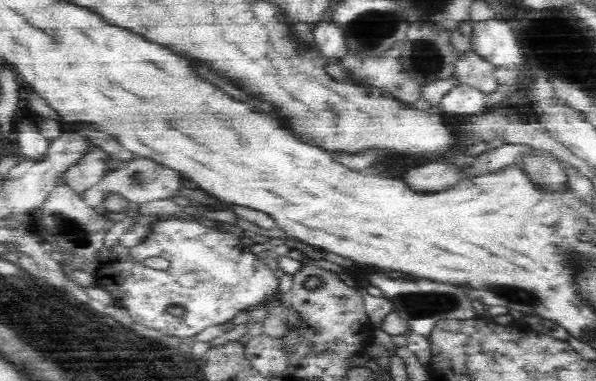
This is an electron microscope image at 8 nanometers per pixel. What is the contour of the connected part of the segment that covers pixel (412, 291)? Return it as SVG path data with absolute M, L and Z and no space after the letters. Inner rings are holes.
M373 277L373 279L363 279L368 285L378 287L383 291L385 297L389 297L396 303L396 310L400 315L409 321L410 330L417 334L422 334L425 338L429 338L431 329L435 327L435 321L439 319L472 319L476 316L473 309L473 300L467 298L461 288L448 284L436 283L433 281L397 281L397 279L381 279L381 277Z

